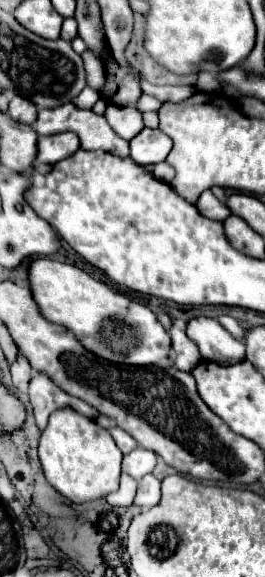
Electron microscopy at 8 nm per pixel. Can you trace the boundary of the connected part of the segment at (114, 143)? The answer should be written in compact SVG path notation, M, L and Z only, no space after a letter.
M64 104L50 110L40 110L36 120L38 136L50 136L60 132L76 132L84 150L104 150L118 156L128 156L128 142L122 140L106 122L104 116L92 110L82 110L74 104Z

